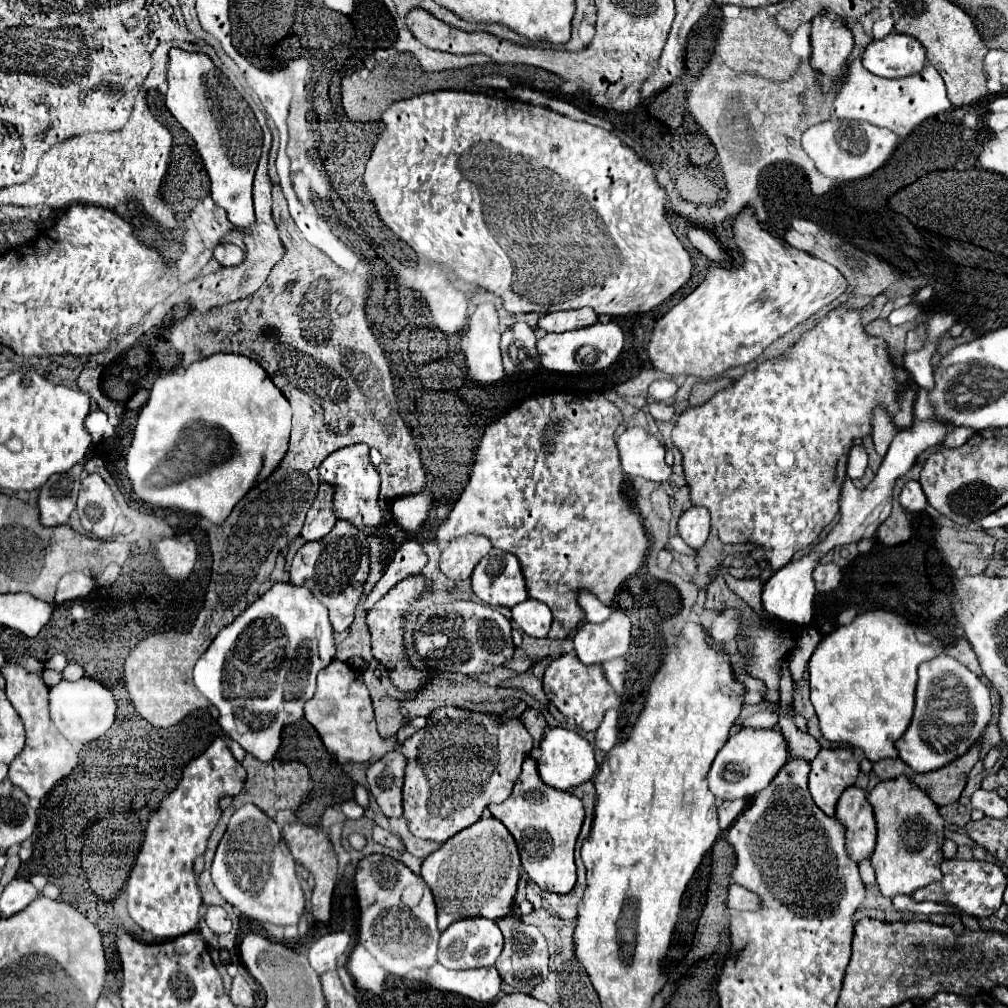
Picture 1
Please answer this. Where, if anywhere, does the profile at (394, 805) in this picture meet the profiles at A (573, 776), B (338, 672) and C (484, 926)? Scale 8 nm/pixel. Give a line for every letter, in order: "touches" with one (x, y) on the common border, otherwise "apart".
A: apart
B: touches (383, 754)
C: apart

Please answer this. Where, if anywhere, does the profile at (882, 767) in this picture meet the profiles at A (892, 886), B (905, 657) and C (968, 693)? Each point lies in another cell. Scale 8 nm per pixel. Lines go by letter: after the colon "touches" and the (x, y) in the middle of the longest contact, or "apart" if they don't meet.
A: touches (897, 777)
B: touches (885, 758)
C: touches (906, 764)

